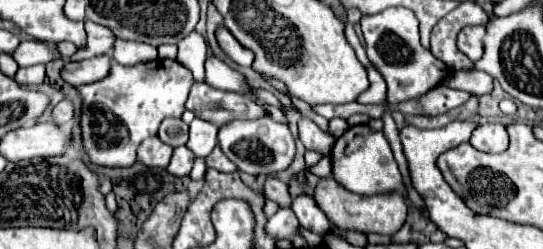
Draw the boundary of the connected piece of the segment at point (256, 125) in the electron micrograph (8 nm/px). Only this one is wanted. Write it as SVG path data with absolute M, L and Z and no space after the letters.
M273 119L257 121L231 121L219 129L221 151L237 165L239 171L249 175L275 177L277 173L289 169L295 159L295 139L285 123Z

